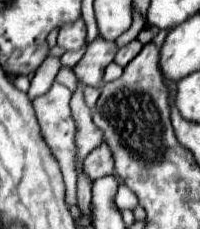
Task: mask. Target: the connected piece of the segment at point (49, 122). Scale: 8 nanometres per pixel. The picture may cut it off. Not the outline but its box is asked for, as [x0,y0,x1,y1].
[32,83,78,206]

